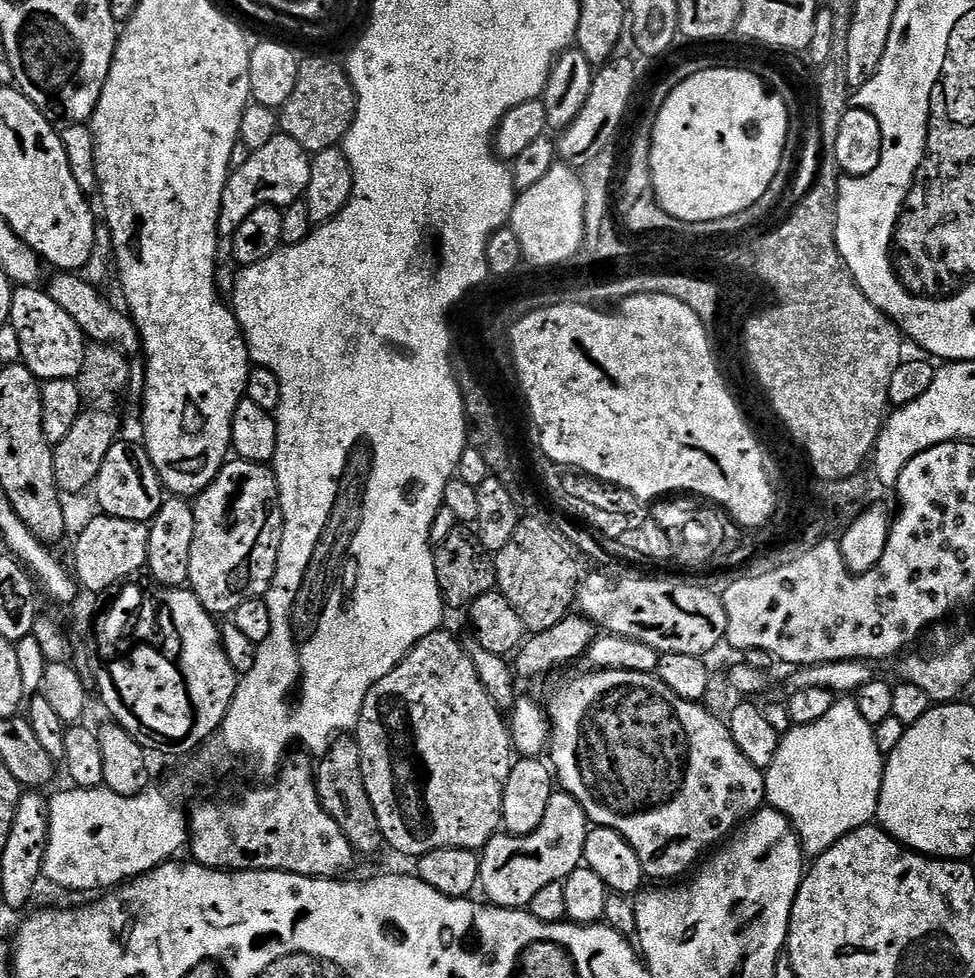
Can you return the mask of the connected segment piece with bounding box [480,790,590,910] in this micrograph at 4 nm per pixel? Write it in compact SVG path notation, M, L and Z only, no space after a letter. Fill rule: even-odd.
M563 790L553 791L552 805L538 830L528 836L497 834L482 849L480 856L480 888L495 907L524 910L540 890L551 883L565 881L584 864L586 838L590 821L580 803Z

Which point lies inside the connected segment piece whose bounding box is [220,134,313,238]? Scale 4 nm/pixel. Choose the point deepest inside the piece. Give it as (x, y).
(277, 174)

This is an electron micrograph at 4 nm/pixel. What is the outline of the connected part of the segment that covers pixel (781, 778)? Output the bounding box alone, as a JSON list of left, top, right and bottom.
[765,696,886,856]

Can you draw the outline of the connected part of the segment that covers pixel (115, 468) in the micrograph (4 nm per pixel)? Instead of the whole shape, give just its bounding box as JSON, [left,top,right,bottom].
[94,443,166,522]

